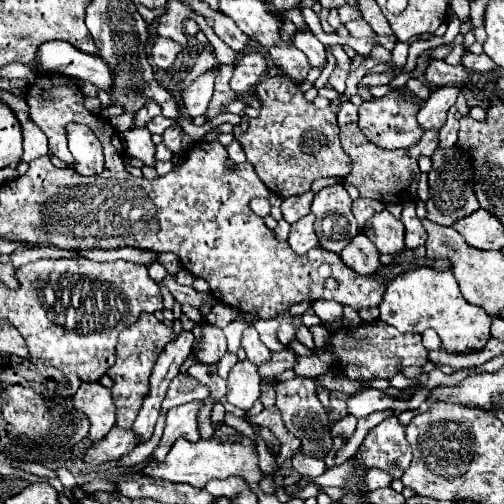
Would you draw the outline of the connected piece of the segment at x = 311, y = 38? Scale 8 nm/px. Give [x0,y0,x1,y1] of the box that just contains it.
[294,30,326,68]

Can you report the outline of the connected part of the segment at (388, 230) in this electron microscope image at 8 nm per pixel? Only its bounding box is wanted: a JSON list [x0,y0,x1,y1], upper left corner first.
[362,210,404,254]

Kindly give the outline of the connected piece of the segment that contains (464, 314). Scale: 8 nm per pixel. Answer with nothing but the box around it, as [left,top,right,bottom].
[380,266,492,352]

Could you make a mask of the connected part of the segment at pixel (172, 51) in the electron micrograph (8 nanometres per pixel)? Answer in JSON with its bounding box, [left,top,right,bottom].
[150,36,180,70]

